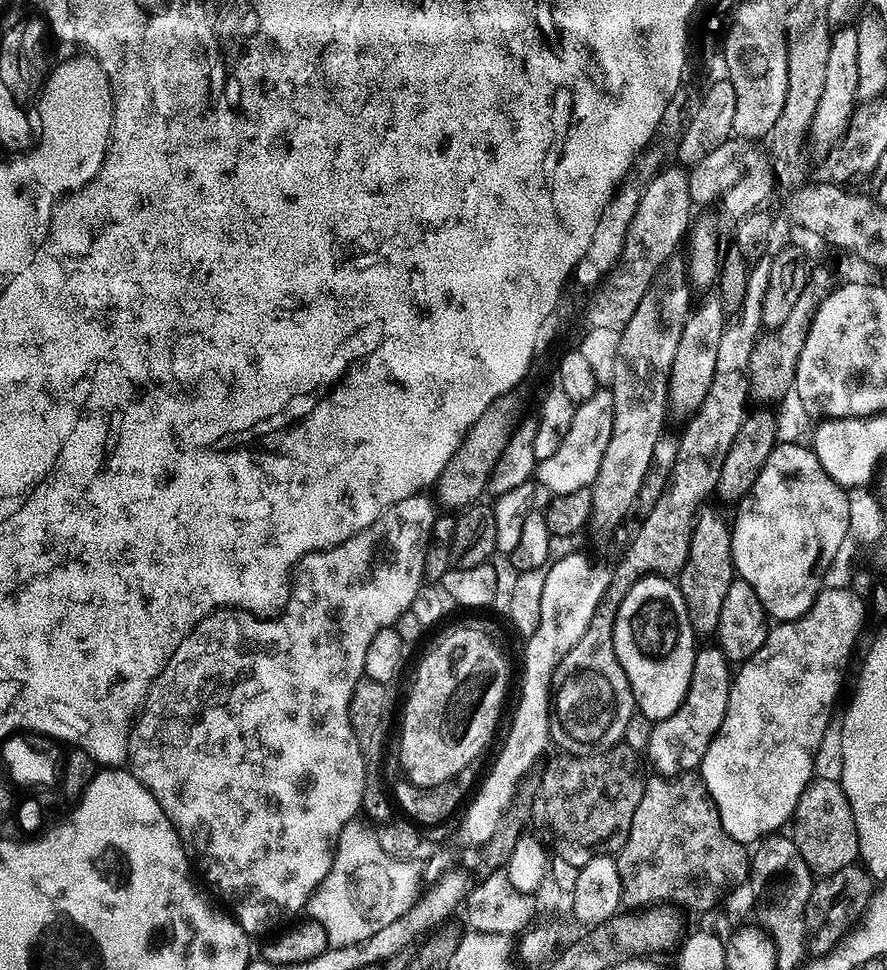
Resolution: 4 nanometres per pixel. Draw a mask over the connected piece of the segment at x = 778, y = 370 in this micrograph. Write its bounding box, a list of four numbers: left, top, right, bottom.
[748,266,833,401]

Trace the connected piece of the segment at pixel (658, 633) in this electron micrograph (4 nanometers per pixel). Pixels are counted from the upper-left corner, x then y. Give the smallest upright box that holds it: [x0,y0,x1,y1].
[610,576,698,722]

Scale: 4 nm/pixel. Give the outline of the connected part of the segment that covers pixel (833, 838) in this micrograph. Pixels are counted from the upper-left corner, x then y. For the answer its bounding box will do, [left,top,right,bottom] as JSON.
[790,778,860,877]

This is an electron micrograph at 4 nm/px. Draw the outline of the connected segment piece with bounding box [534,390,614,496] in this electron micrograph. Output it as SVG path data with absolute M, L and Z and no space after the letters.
M598 390L594 398L577 404L574 422L570 422L570 431L562 438L562 446L558 446L550 458L537 463L535 480L546 486L552 496L591 488L598 478L598 466L602 466L602 454L606 454L606 445L610 442L610 430L614 430L614 398L611 391Z

